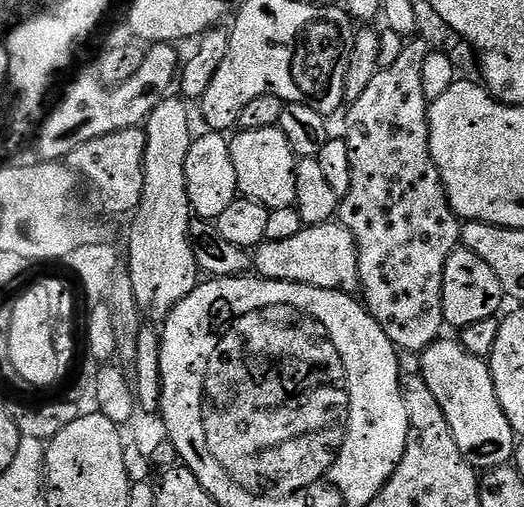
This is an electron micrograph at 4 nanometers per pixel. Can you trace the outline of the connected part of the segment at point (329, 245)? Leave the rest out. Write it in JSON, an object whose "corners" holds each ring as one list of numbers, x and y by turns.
{"corners":[[306,225,291,239,265,241,254,253,255,276,266,281,285,281,326,291,355,294,360,289,358,251,354,235,344,225]]}

